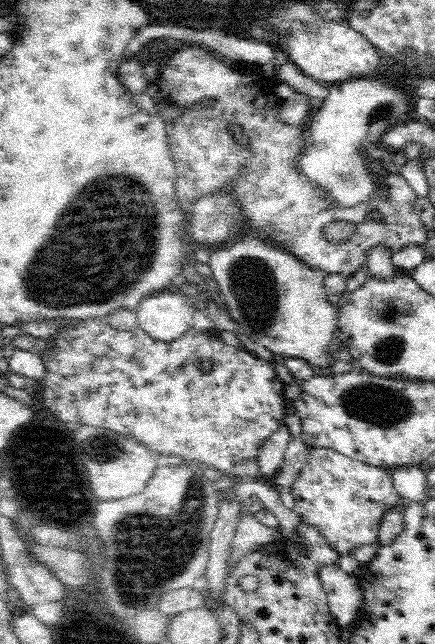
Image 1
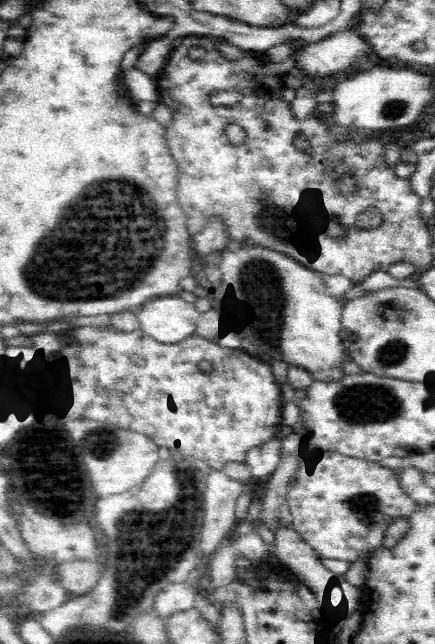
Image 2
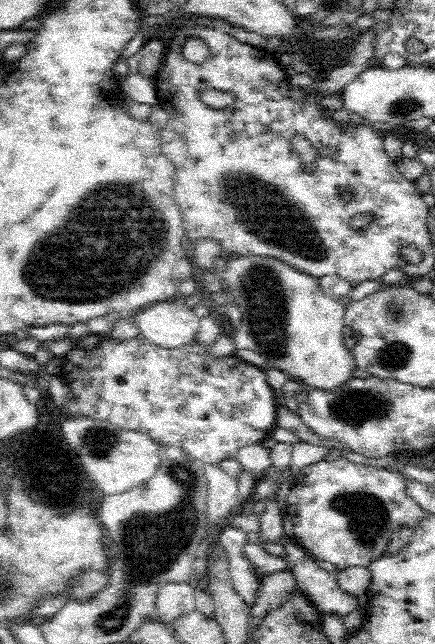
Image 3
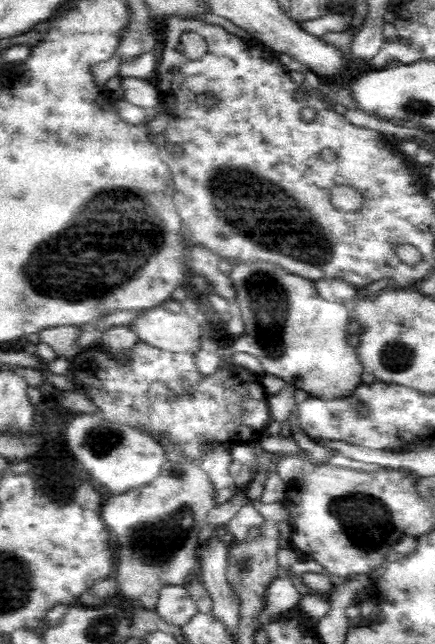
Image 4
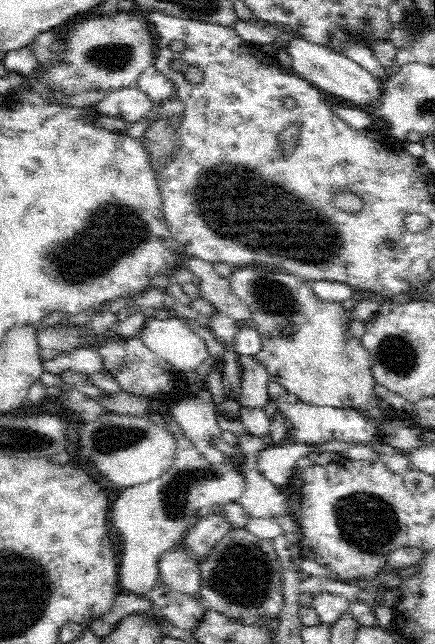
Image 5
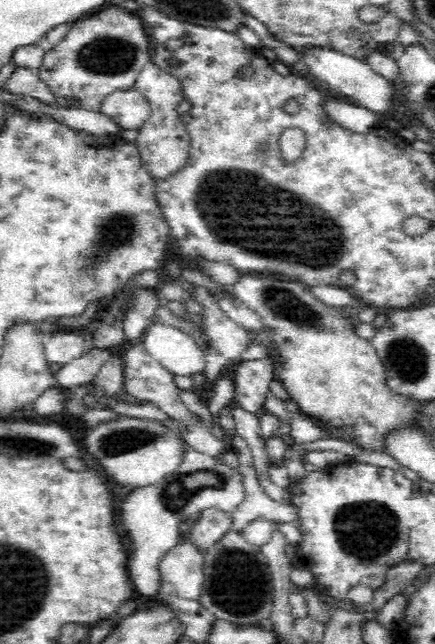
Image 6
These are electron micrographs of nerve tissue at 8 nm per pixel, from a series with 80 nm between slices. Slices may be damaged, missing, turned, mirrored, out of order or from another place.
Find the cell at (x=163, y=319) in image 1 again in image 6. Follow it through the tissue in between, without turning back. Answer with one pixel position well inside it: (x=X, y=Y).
(x=182, y=357)

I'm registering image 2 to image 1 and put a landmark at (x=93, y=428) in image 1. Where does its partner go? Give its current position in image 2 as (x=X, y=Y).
(x=92, y=424)

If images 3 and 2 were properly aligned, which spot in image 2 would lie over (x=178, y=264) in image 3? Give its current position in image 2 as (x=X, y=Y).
(x=178, y=264)

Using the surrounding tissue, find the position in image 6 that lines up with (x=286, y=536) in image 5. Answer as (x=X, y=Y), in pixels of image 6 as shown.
(x=280, y=541)

